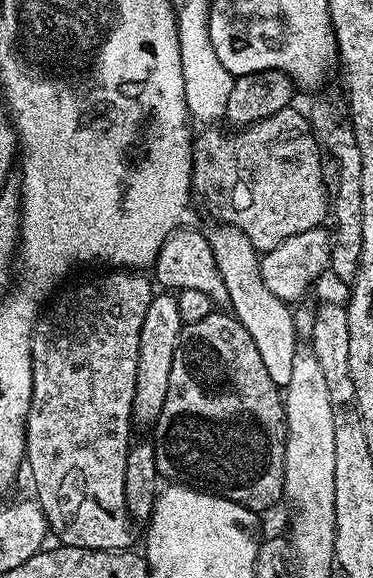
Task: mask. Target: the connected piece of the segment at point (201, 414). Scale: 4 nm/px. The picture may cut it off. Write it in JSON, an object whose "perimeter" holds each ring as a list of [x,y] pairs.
{"perimeter":[[[214,311],[198,323],[184,325],[170,369],[170,391],[154,422],[156,462],[161,478],[230,499],[253,511],[272,509],[284,497],[287,419],[281,386],[270,379],[250,331],[228,311]]]}

